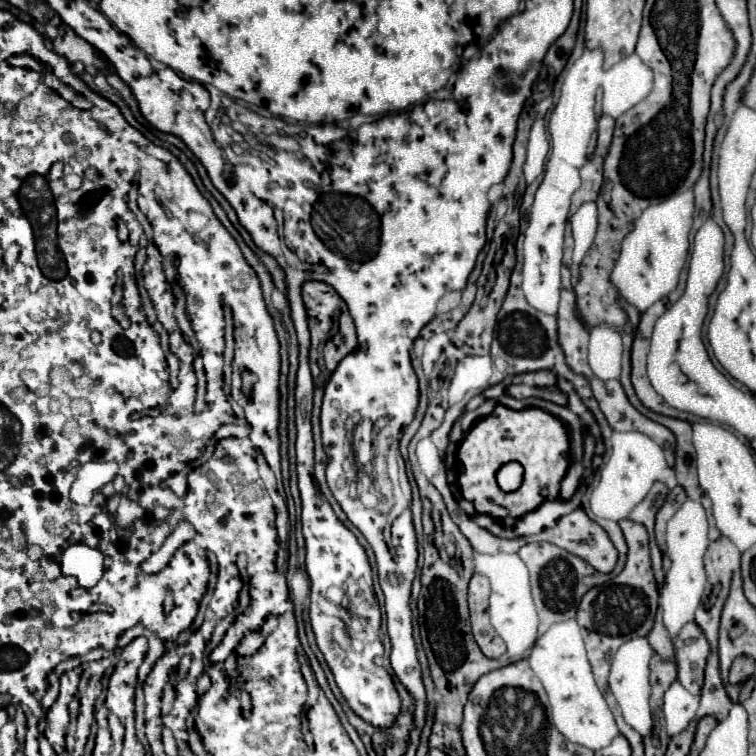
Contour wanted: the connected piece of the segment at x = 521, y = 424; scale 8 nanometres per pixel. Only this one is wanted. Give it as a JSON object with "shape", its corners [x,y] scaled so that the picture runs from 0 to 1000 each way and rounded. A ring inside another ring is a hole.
{"shape":[[[657,534],[652,548],[636,553],[615,574],[604,603],[612,614],[612,624],[607,630],[610,651],[620,664],[626,664],[634,680],[652,685],[689,685],[716,669],[721,661],[737,661],[739,640],[753,619],[753,577],[747,561],[716,540],[676,542]],[[679,608],[694,619],[694,632],[687,648],[665,651],[657,643],[655,627],[665,614]]]}

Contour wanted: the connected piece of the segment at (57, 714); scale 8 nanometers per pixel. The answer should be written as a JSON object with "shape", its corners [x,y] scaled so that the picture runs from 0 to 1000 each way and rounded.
{"shape":[[[74,927],[61,944],[61,964],[57,968],[60,976],[65,980],[65,984],[70,987],[73,992],[73,984],[70,980],[82,980],[86,984],[86,974],[89,974],[89,960],[91,960],[91,952],[89,952],[89,931]]]}

